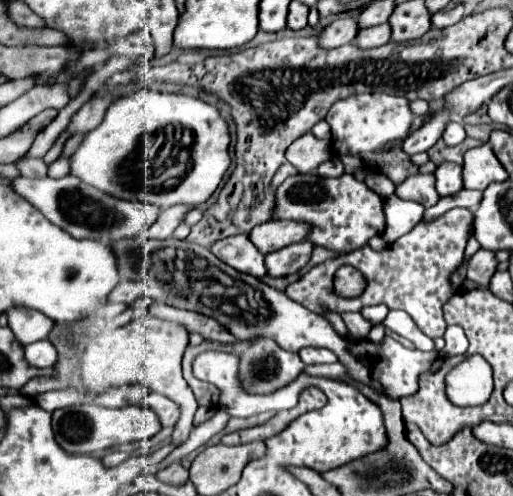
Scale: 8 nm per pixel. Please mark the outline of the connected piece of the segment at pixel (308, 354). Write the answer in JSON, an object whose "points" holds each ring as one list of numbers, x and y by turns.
{"points":[[311,346,303,348,299,352,299,356,301,356,301,360,305,364,331,364,331,362,337,360,331,350,327,350,327,348,311,348]]}

